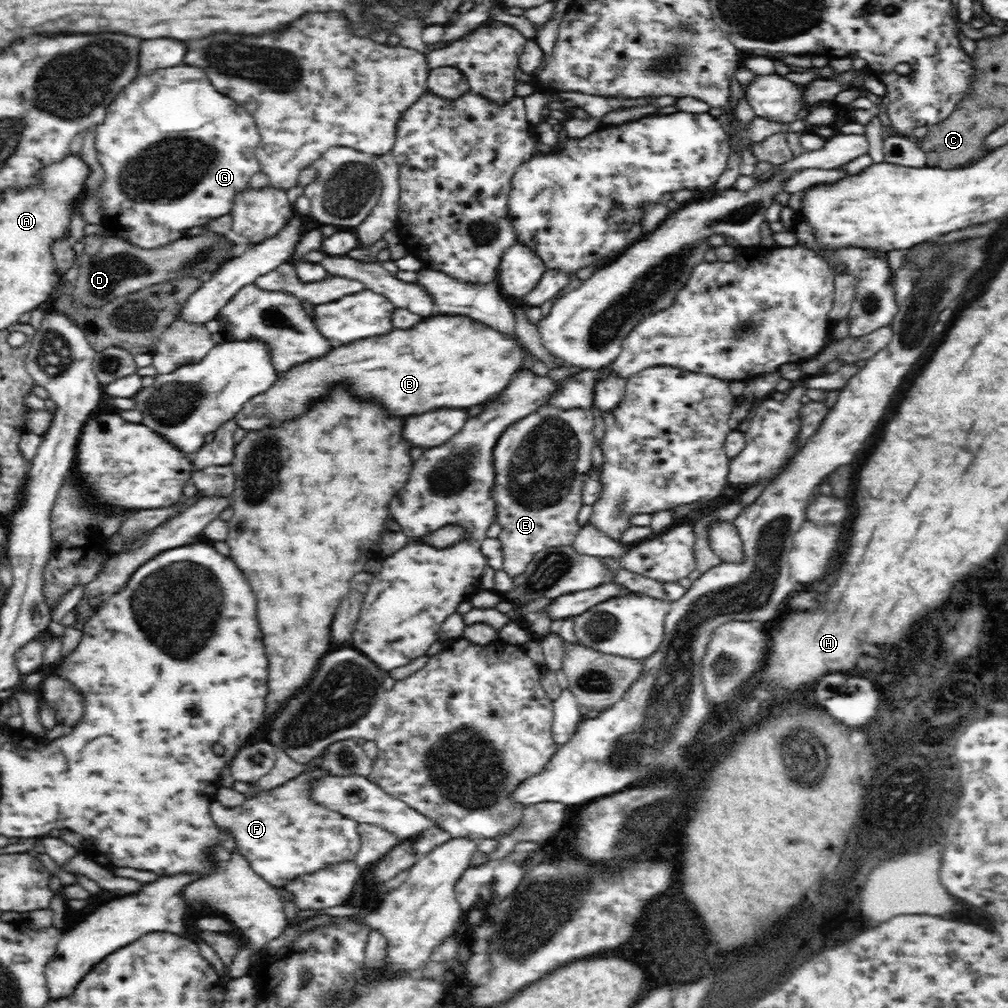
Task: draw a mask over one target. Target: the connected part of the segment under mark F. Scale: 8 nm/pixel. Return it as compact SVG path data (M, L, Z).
M328 770L298 774L296 778L290 779L280 786L246 797L243 804L234 808L227 808L218 801L214 801L212 804L210 812L214 812L214 821L230 832L230 836L236 842L236 851L243 856L243 859L249 863L257 875L260 875L272 886L286 887L292 880L304 878L304 876L320 872L324 868L334 868L342 862L353 862L356 854L360 852L362 835L358 831L359 822L326 807L324 803L316 801L316 799L312 799L314 788L322 782L324 776L329 774Z

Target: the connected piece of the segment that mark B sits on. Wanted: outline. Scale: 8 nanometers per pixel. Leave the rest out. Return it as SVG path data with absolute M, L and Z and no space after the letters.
M430 316L420 321L414 328L408 330L391 330L386 336L369 336L354 344L333 347L321 357L302 361L292 368L276 373L274 384L263 393L250 397L236 414L236 422L246 432L260 432L264 428L276 428L286 422L294 422L302 418L310 408L326 398L336 386L344 386L352 398L360 402L376 404L384 408L388 416L416 416L434 412L440 408L470 408L474 404L486 402L490 396L502 392L519 369L524 360L520 342L510 342L505 334L498 334L492 328L486 328L470 317L465 316Z

